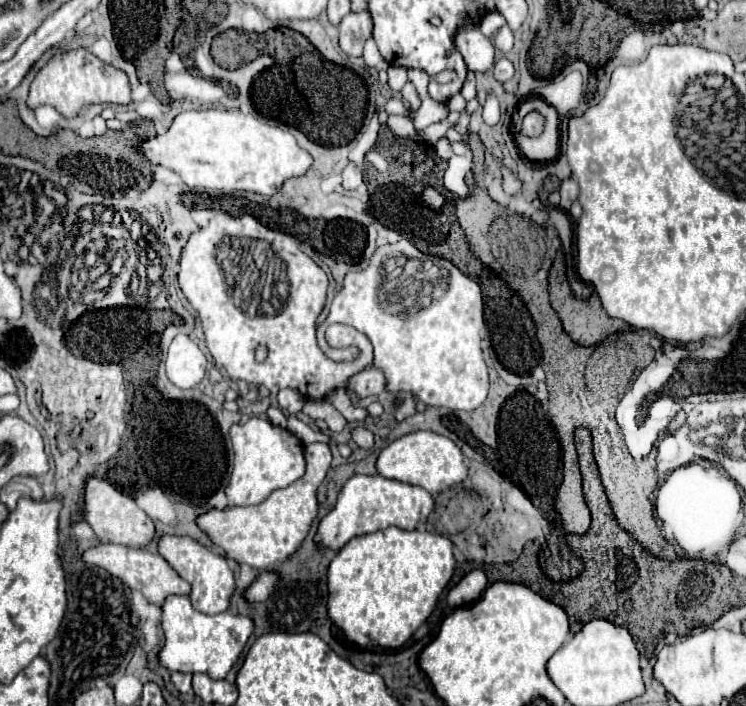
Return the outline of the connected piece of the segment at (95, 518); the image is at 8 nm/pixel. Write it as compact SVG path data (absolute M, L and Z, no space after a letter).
M90 477L86 483L84 499L84 519L96 531L102 543L122 543L128 547L144 547L154 535L152 519L134 503L134 499L118 491L108 479Z

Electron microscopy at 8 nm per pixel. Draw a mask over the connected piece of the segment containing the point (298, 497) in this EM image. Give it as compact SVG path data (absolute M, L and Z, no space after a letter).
M308 443L304 445L304 459L308 459L308 469L304 477L284 489L276 489L260 505L210 509L196 517L196 525L210 537L214 547L222 549L226 559L246 563L252 569L262 571L270 569L274 563L284 561L300 547L318 513L316 489L330 469L332 453L326 443Z

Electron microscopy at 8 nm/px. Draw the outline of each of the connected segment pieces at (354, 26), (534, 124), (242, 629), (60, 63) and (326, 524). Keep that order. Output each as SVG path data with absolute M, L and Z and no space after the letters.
M368 11L348 13L340 23L340 47L348 57L362 57L364 41L372 35L372 19Z
M534 109L522 121L522 135L538 137L542 131L544 131L544 115L538 109Z
M170 595L162 605L162 629L164 645L158 649L158 661L162 667L168 671L206 673L212 679L224 679L242 653L254 625L252 619L244 615L200 613L190 605L188 597Z
M74 49L66 53L54 55L34 77L28 95L28 107L52 105L64 117L76 117L78 111L90 103L116 103L128 105L130 103L130 85L128 77L122 69L100 61L90 49Z
M352 475L340 489L332 511L320 521L318 531L314 535L314 543L320 549L340 549L358 535L374 533L390 525L400 529L416 529L426 521L432 509L434 499L426 489L392 481L382 475Z

